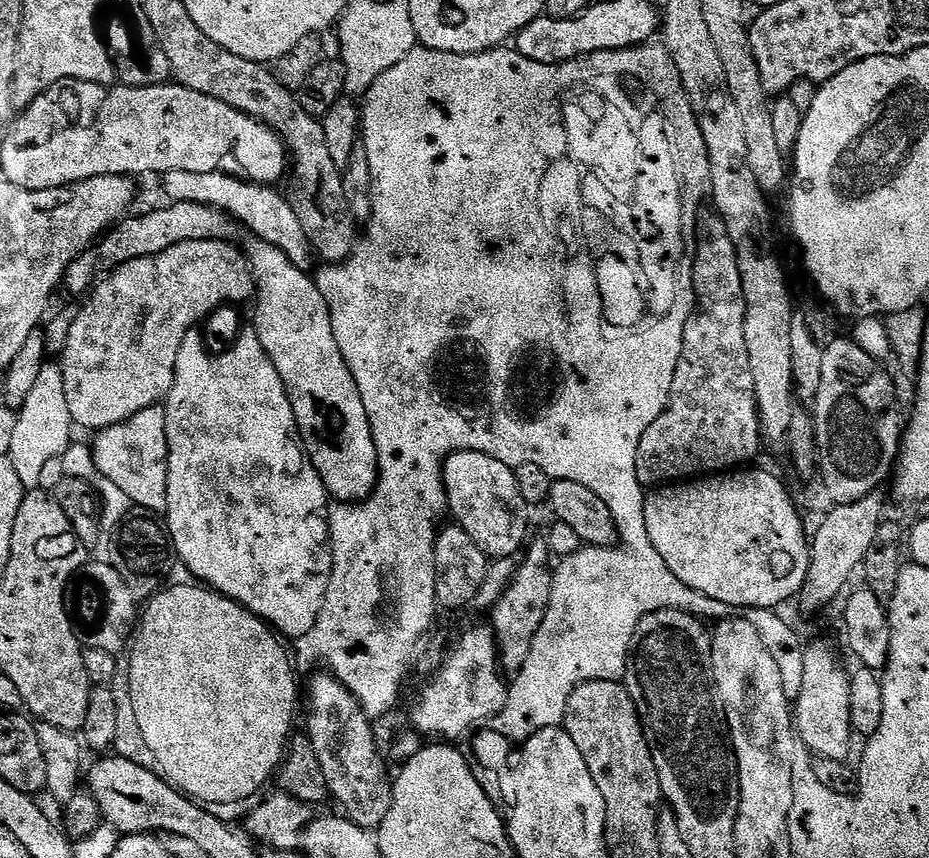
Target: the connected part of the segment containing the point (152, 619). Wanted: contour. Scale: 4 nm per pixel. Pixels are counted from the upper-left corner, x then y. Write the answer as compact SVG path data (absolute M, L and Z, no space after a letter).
M199 583L176 584L173 588L165 587L147 601L142 615L138 620L138 627L135 629L136 639L135 660L132 660L132 692L135 696L136 713L139 717L140 728L147 737L148 744L159 757L163 765L163 772L168 777L168 783L177 788L179 792L188 789L196 796L204 800L235 800L242 796L245 799L254 797L256 791L267 782L273 779L274 773L279 769L284 753L293 735L292 715L296 712L296 676L292 673L293 661L290 659L290 652L283 648L281 637L260 617L253 612L229 600L228 597L220 595L219 592Z

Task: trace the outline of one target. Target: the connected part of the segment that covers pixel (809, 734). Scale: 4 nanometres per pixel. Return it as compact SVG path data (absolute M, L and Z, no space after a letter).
M816 640L805 647L803 659L803 683L794 701L794 731L799 743L804 744L813 753L813 757L822 760L847 761L848 743L854 740L852 723L850 722L850 676L840 665L840 660L832 656L832 652Z

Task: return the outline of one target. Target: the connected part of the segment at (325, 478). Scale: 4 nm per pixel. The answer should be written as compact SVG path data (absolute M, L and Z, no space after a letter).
M252 238L249 241L248 248L246 247L246 255L248 266L252 269L254 301L256 300L256 324L254 324L254 330L258 334L258 342L262 344L262 350L266 352L270 358L270 362L274 366L274 370L278 372L278 378L284 383L288 401L294 410L296 431L303 443L304 451L308 454L308 461L312 463L314 470L318 470L318 474L324 483L324 489L328 491L329 497L333 501L341 504L355 504L361 500L366 500L368 495L376 488L376 478L379 475L376 447L374 446L372 431L370 430L370 418L366 418L366 406L362 406L362 394L358 394L358 386L354 382L354 378L350 374L350 370L346 366L342 354L338 350L338 342L334 338L334 330L332 329L332 319L328 313L328 303L322 298L322 294L316 288L315 279L311 275L307 276L304 273L306 271L303 267L293 265L283 253L263 243L260 239Z

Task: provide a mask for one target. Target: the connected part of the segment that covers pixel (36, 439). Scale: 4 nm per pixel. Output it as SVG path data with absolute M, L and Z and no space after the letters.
M59 363L40 364L38 378L26 394L24 405L16 412L14 436L10 438L8 457L14 462L14 470L26 490L39 489L38 477L42 475L42 466L51 460L59 460L60 455L73 443L74 425L70 406L66 406L66 390L62 382L62 370Z

